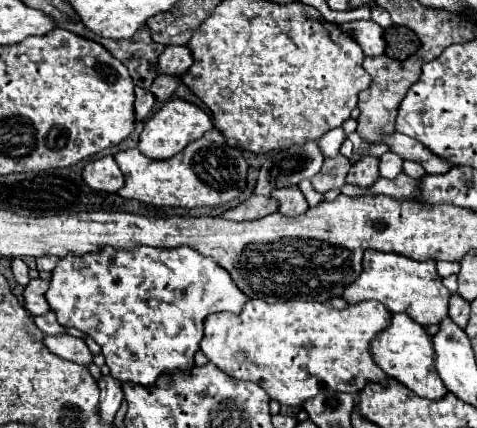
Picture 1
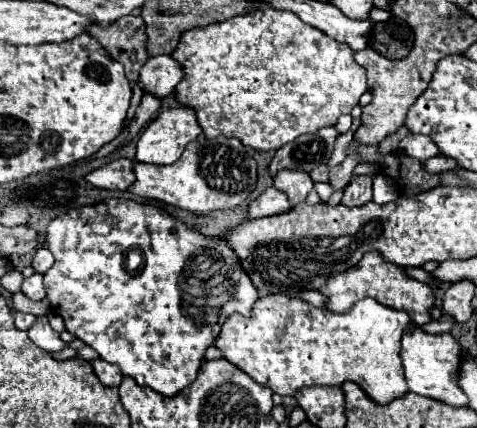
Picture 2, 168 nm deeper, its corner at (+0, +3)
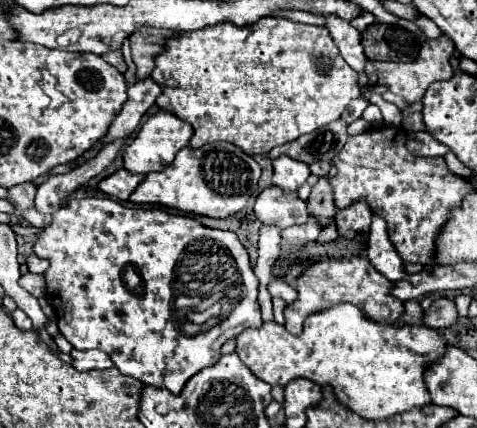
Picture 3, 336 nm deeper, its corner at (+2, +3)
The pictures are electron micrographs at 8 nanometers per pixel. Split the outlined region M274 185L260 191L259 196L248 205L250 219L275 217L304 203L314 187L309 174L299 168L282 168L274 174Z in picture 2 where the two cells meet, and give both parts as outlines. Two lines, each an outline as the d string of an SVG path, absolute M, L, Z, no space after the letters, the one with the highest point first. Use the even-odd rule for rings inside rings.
M282 168L274 174L273 183L275 188L287 194L292 207L304 203L304 200L314 187L309 174L299 168Z
M275 185L268 186L266 190L258 193L259 196L248 205L250 219L275 217L292 210L287 194L275 188Z

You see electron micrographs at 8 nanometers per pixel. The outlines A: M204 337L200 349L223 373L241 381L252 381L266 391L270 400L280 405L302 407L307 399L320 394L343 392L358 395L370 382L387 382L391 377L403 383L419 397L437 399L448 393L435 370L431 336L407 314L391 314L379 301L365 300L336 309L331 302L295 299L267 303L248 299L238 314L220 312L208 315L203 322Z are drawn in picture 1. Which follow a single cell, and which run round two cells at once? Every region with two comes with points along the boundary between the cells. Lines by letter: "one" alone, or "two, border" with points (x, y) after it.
A: two, border (391, 314), (387, 324), (370, 341), (368, 349), (374, 361), (388, 376)

